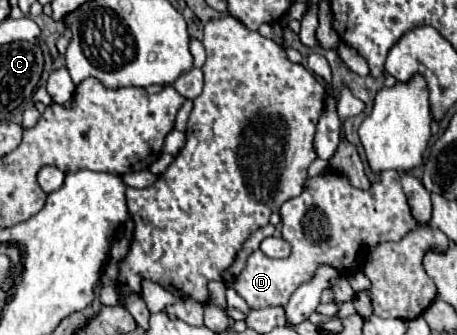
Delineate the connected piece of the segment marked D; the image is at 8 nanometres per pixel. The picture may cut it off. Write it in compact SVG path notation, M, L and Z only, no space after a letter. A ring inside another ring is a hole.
M330 170L308 178L298 198L286 200L280 206L282 238L290 242L292 252L288 258L266 258L256 250L246 268L234 278L236 292L248 302L250 308L260 310L268 306L286 306L294 290L302 282L314 278L318 266L338 266L342 274L356 274L366 262L366 254L378 246L378 242L398 242L404 234L416 228L416 220L410 214L408 198L402 192L400 176L396 170L386 170L380 180L372 182L368 190L354 188L348 176ZM352 236L352 244L348 238Z

